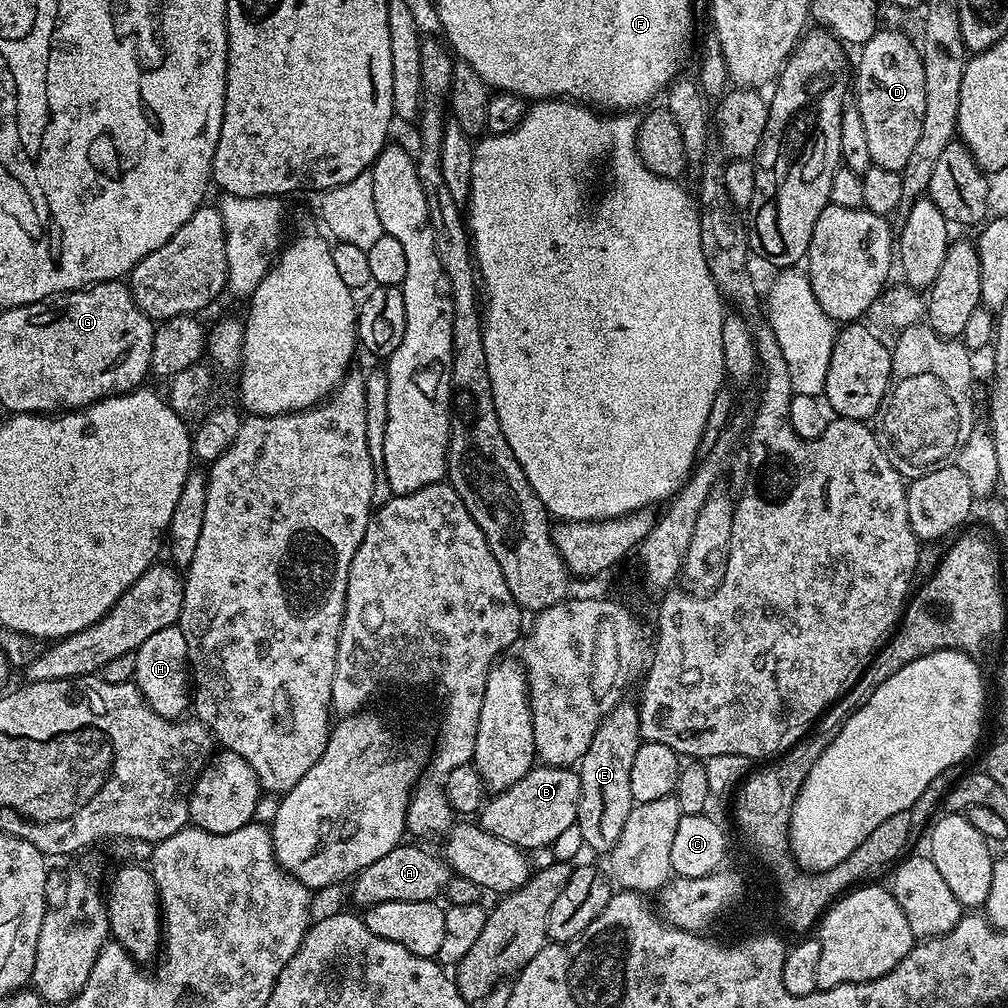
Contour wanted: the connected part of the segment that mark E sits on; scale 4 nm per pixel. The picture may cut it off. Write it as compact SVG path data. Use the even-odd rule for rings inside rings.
M628 698L621 699L612 713L598 726L586 754L578 762L581 778L581 801L575 825L581 828L585 845L596 852L611 853L618 842L618 834L630 818L634 806L630 794L630 770L634 767L634 754L638 754L640 738L640 709Z

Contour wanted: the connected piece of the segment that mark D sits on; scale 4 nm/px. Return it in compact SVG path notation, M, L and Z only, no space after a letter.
M877 32L859 49L860 61L854 64L854 107L862 114L870 158L877 168L901 173L914 152L926 111L926 81L923 74L921 49L904 32Z

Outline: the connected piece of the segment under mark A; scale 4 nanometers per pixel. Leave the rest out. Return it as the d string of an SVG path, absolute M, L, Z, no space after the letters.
M401 843L390 854L378 858L370 866L360 871L350 884L350 900L354 905L361 904L361 909L373 908L378 902L426 902L435 901L436 895L443 893L454 877L443 855L435 856L416 844Z

